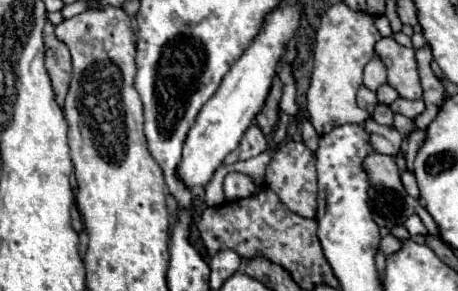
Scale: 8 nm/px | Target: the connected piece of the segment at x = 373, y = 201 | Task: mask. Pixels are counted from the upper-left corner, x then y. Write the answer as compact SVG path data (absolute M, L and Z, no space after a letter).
M372 153L368 155L368 161L364 161L364 169L368 169L368 175L370 175L370 181L372 181L372 191L370 191L370 205L374 207L372 213L376 215L374 221L380 225L380 227L394 227L394 225L402 225L410 215L420 215L424 225L428 227L428 231L434 235L434 237L440 237L440 231L438 231L438 225L436 221L430 217L430 213L420 205L418 199L410 197L400 181L400 169L396 165L396 161L392 157L384 157L380 153Z

